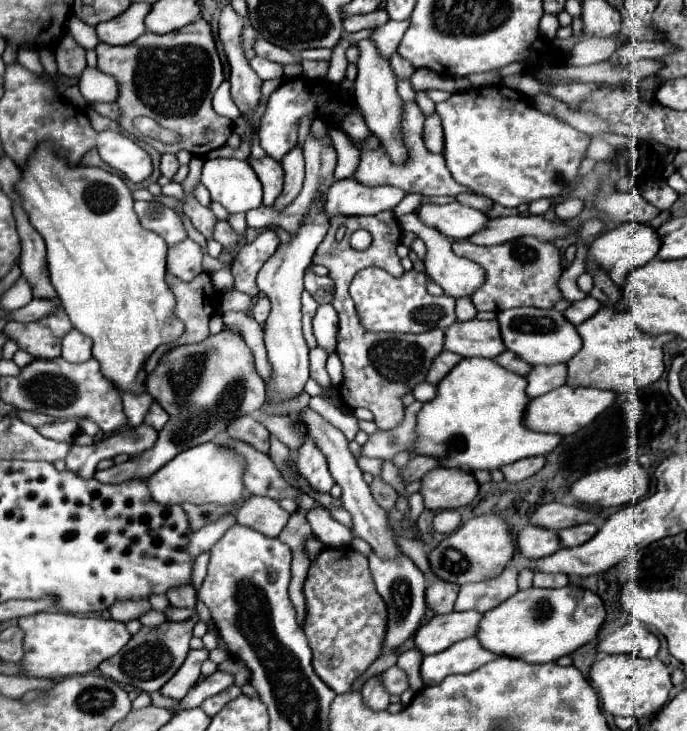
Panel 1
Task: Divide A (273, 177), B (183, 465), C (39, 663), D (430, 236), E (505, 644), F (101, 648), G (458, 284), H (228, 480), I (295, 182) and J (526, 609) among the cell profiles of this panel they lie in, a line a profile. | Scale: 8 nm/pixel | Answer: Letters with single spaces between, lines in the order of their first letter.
A
B H
C F
D G
E J
I

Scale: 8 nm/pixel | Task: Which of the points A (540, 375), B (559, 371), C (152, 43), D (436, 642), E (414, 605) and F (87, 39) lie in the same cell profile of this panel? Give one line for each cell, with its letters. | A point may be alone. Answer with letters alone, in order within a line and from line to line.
A B
C
D
E
F

